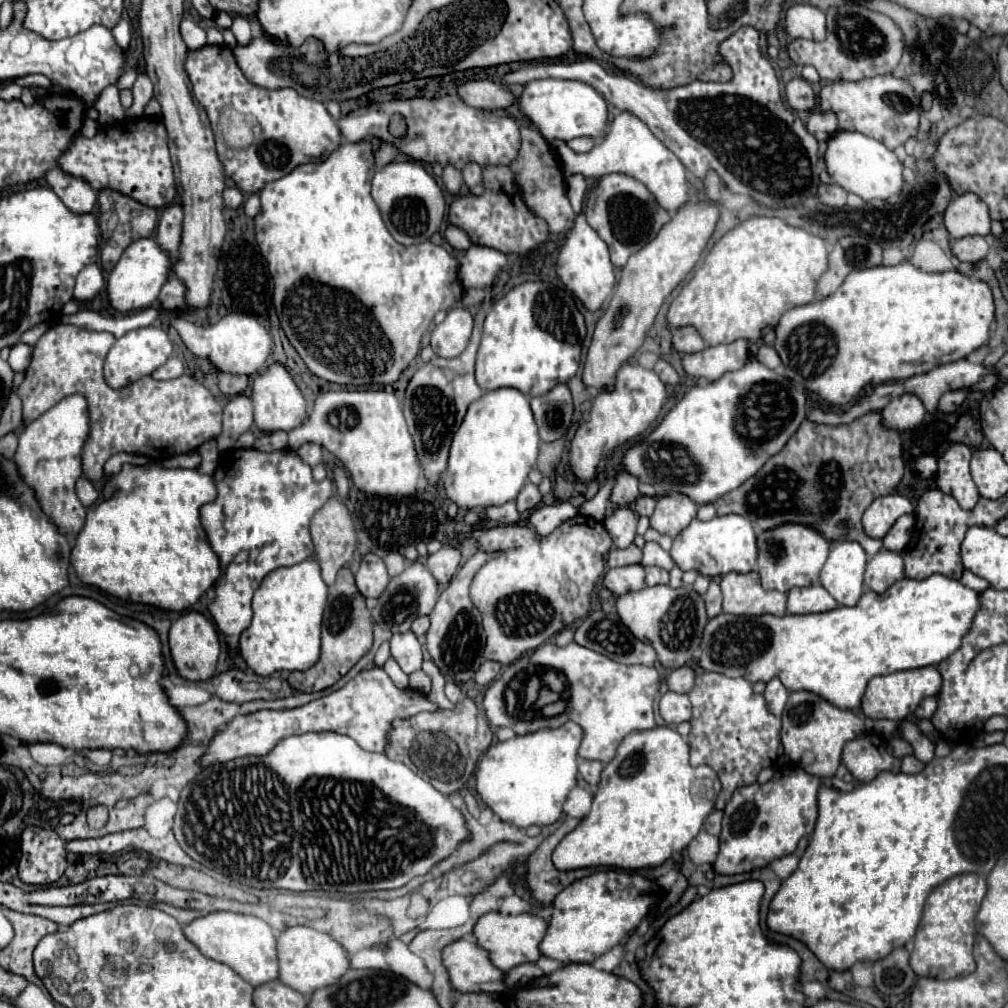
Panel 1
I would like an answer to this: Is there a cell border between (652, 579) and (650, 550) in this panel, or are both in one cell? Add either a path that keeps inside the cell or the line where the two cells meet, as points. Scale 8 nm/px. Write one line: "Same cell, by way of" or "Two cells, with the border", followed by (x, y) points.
Two cells, with the border (646, 568), (648, 566), (657, 566), (662, 567), (663, 569), (666, 569), (670, 572)

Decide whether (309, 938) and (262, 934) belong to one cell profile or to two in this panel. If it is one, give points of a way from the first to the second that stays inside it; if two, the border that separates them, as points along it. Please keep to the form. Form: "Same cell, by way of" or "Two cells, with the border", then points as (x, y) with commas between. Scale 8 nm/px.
Two cells, with the border (277, 933), (277, 949), (280, 973), (279, 980)

